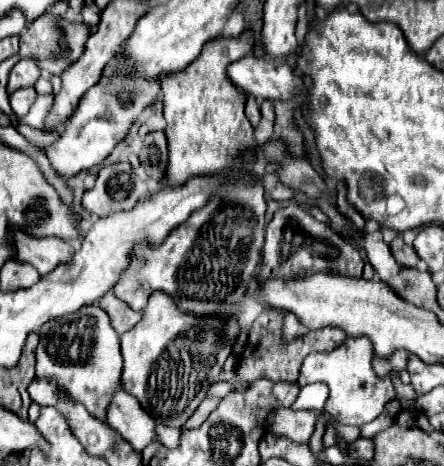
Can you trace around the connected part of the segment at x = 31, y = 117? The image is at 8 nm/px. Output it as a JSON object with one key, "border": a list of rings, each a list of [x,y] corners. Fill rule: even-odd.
{"border":[[[36,95],[36,101],[30,107],[30,113],[20,121],[28,123],[30,127],[40,129],[44,125],[44,119],[46,119],[46,113],[50,109],[50,103],[52,103],[52,95]]]}

